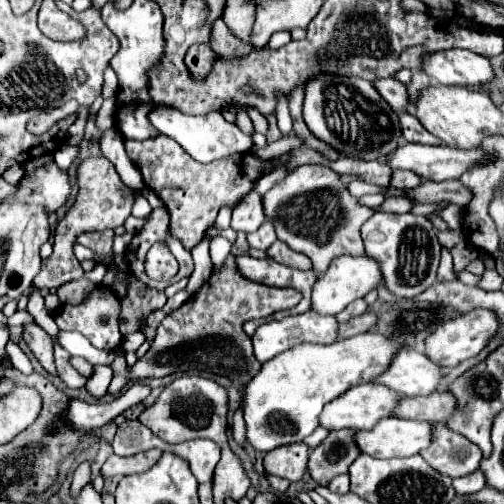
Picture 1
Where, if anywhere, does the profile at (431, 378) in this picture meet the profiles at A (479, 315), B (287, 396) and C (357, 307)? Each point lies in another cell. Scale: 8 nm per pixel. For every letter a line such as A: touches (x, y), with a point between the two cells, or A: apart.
A: touches (432, 360)
B: touches (390, 364)
C: apart

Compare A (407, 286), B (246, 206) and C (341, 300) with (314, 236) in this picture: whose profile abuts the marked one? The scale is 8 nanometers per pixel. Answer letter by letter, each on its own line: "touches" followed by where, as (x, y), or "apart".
A: touches (361, 235)
B: touches (263, 208)
C: touches (340, 256)

